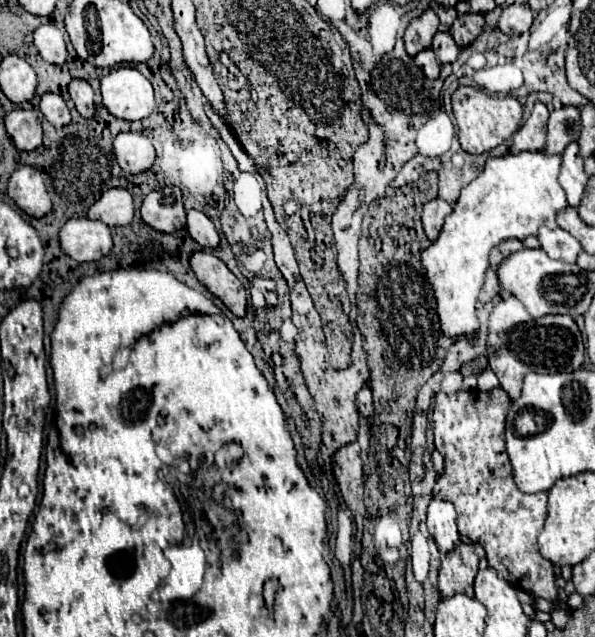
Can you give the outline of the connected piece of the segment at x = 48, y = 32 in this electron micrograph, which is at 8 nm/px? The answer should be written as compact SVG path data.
M42 24L34 30L34 46L50 64L66 62L66 44L62 32L54 24Z

